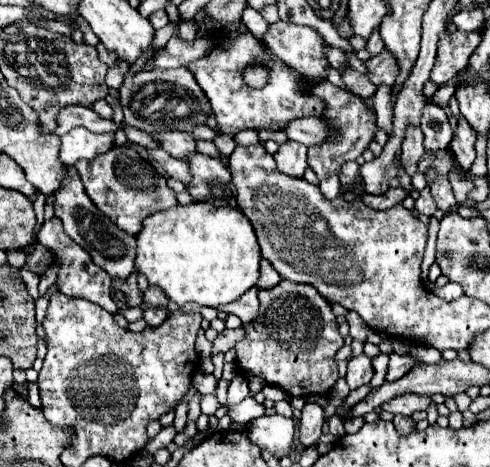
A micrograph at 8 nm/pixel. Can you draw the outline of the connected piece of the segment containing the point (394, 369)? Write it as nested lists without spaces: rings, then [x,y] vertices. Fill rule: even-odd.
[[[390,354],[390,364],[388,364],[388,374],[386,374],[386,380],[392,382],[392,380],[398,380],[400,376],[404,376],[412,366],[416,364],[416,360],[410,356],[410,354]]]

